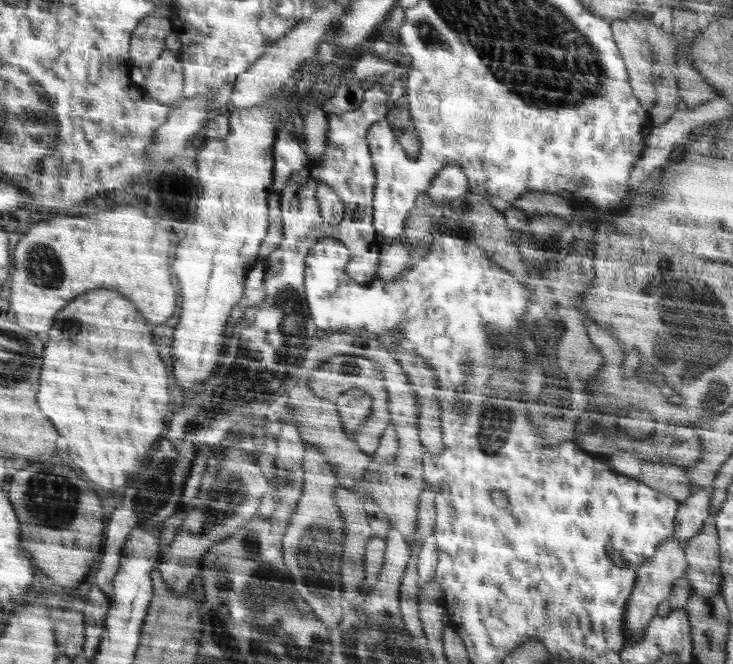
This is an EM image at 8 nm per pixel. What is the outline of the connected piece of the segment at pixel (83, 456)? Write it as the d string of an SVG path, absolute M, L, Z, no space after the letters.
M94 289L90 293L83 294L84 298L76 298L76 302L71 302L72 306L66 306L60 314L60 318L56 319L56 326L52 328L50 334L50 344L46 348L46 366L42 372L42 390L40 390L40 406L42 410L52 418L52 422L58 426L60 434L64 434L70 444L72 444L72 452L74 452L74 462L100 486L114 490L120 486L128 486L131 484L138 470L144 466L144 460L148 456L148 452L152 450L154 442L158 440L160 432L164 430L164 420L168 416L168 408L172 404L170 394L168 394L168 372L166 366L162 362L162 358L158 356L158 350L154 348L152 342L152 332L146 324L146 320L140 316L140 312L136 310L136 306L128 300L123 294L115 290Z

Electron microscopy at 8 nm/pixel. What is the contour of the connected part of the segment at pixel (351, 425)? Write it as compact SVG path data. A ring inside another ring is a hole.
M352 388L352 392L346 392L346 394L342 394L338 398L336 408L340 412L340 418L342 418L342 424L344 424L344 432L346 432L348 438L354 436L354 432L362 426L362 422L370 414L370 404L372 404L372 398L366 396L358 388Z

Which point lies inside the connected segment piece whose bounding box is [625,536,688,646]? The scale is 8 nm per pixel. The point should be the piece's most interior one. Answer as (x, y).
(656, 579)

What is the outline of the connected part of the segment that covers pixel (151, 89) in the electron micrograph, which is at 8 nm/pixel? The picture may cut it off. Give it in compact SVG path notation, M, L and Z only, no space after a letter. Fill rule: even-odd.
M165 49L145 71L145 89L156 102L175 107L184 98L181 61L172 52Z

